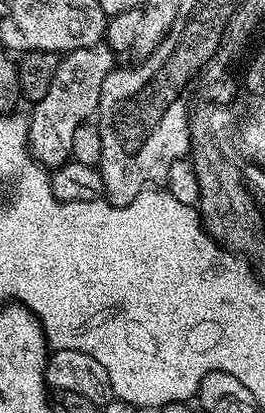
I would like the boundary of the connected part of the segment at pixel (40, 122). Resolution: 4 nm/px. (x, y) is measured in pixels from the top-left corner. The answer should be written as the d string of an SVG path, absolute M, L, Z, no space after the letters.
M99 44L91 49L69 50L59 59L56 75L52 76L52 88L48 88L44 100L33 103L31 110L34 111L28 114L28 145L37 162L47 168L61 168L71 161L72 136L76 136L76 128L97 115L104 80L116 66L114 58L115 51L106 44Z

